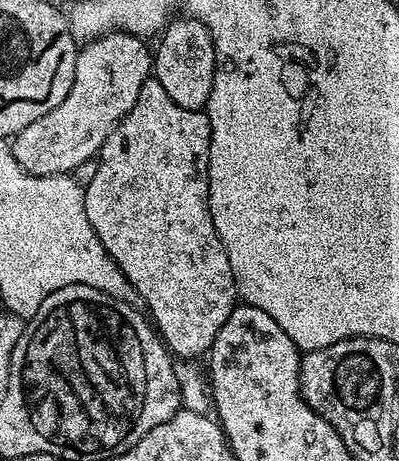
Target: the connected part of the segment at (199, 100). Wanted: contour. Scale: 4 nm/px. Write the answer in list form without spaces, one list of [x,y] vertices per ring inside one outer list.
[[[178,16],[157,39],[158,50],[152,54],[152,76],[180,108],[202,110],[212,92],[214,79],[214,41],[208,28],[189,16]]]

